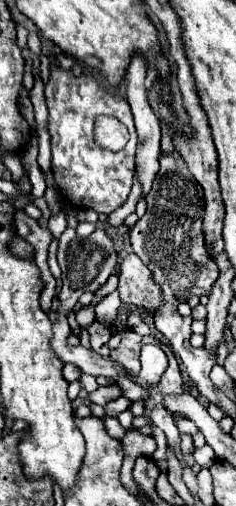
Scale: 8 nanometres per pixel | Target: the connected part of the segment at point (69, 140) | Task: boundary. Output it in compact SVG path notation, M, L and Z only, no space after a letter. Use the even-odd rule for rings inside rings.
M52 59L50 79L46 85L46 103L50 111L50 141L52 141L52 173L58 191L74 207L88 207L96 213L116 211L132 189L134 179L134 151L136 151L136 129L128 101L120 95L110 93L110 89L92 75L74 77L70 71L60 71ZM98 115L112 115L120 119L128 131L130 141L122 151L100 149L94 143L92 129Z

